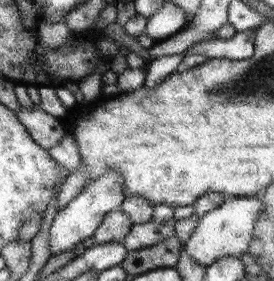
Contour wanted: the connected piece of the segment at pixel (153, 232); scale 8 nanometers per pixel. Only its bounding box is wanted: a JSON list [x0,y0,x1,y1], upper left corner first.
[122,218,175,250]

